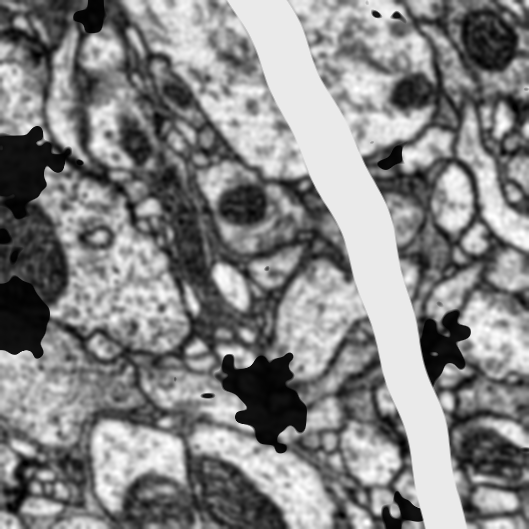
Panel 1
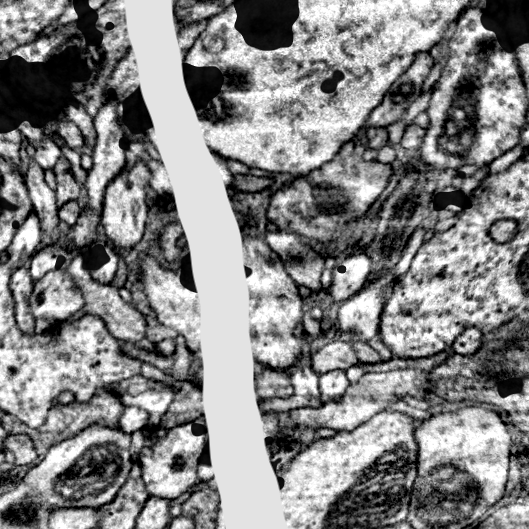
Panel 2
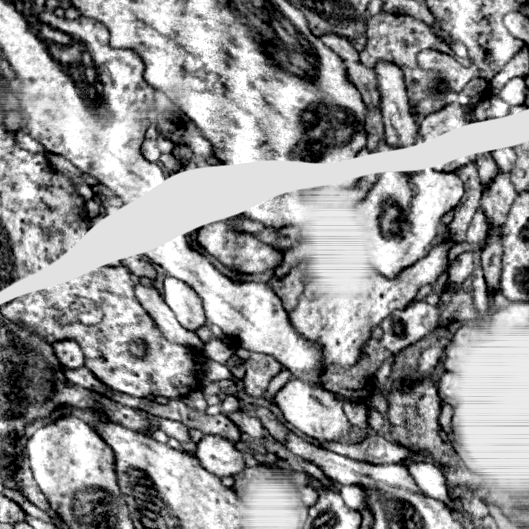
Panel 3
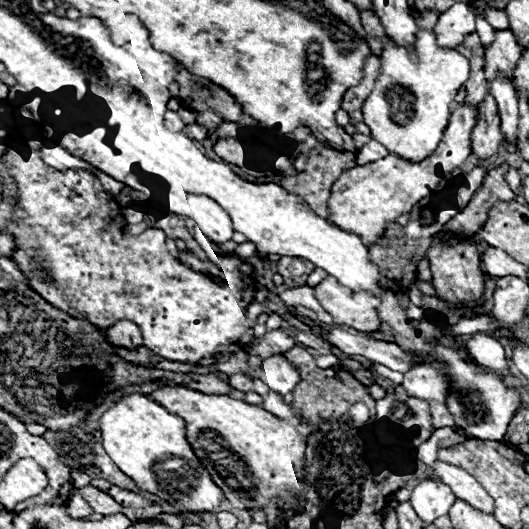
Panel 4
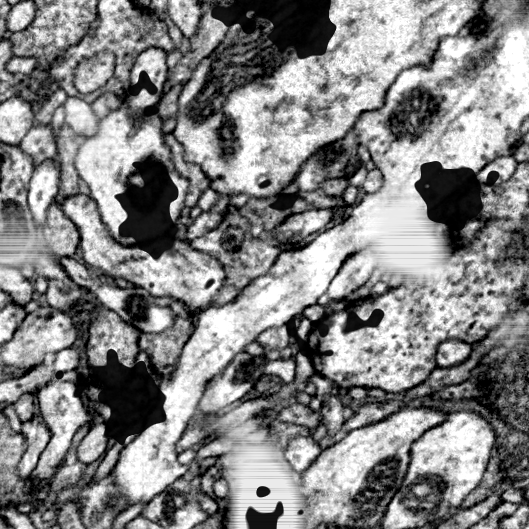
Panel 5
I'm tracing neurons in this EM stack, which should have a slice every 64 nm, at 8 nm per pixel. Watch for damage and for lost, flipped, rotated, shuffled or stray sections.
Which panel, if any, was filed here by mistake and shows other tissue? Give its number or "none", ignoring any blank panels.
none

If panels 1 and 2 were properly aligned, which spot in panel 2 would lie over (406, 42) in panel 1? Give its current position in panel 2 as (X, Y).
(205, 56)

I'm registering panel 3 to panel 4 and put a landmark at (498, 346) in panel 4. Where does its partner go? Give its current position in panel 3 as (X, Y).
(440, 474)

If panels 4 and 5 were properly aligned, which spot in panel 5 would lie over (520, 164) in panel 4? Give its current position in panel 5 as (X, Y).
(34, 266)

